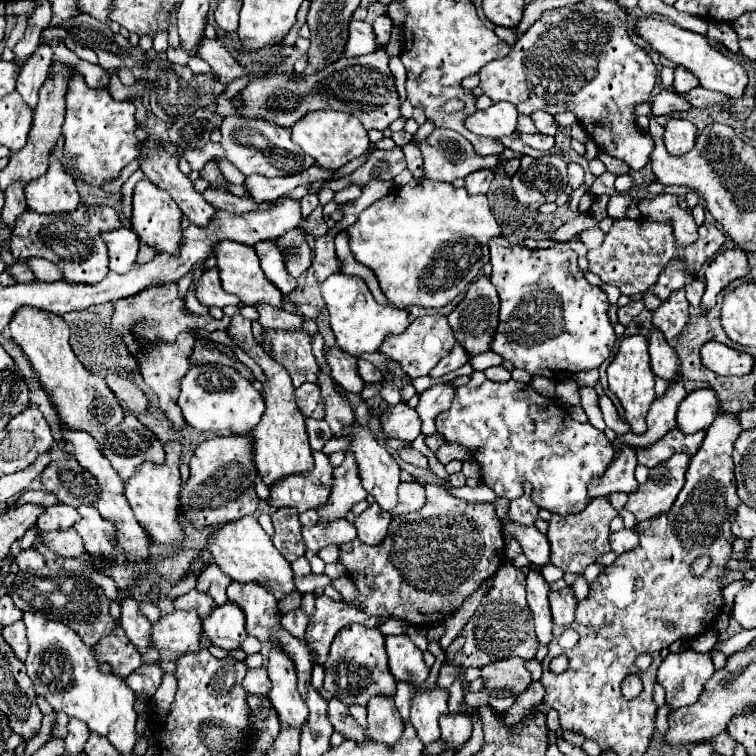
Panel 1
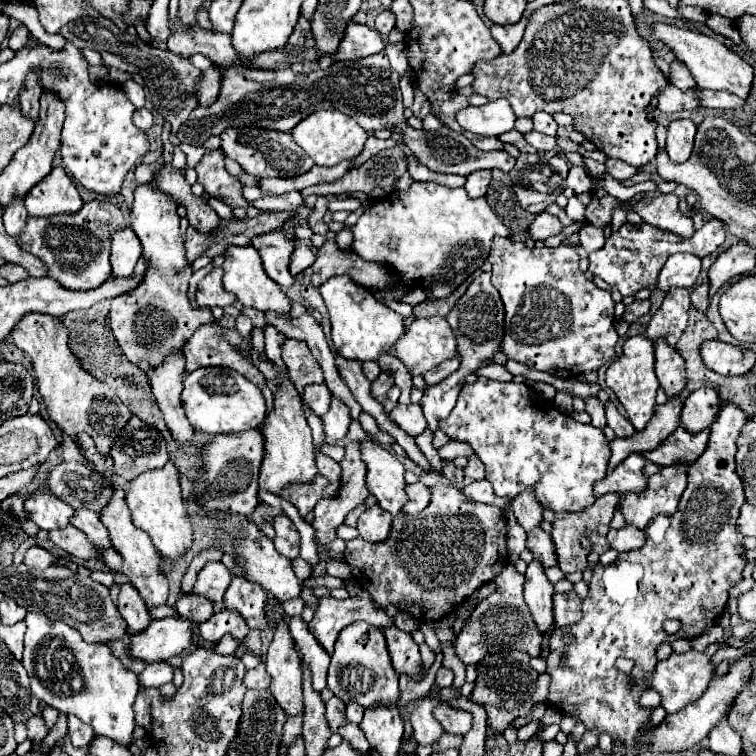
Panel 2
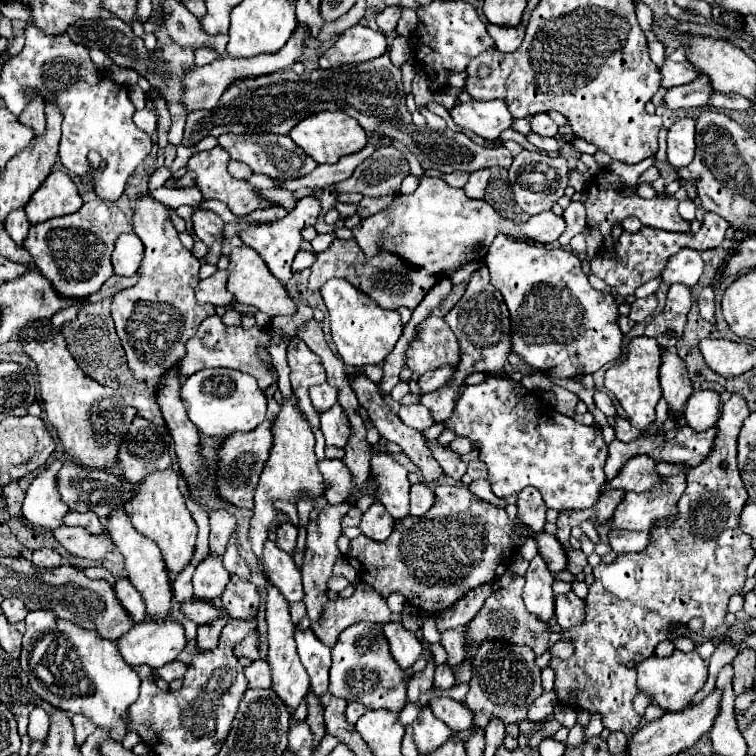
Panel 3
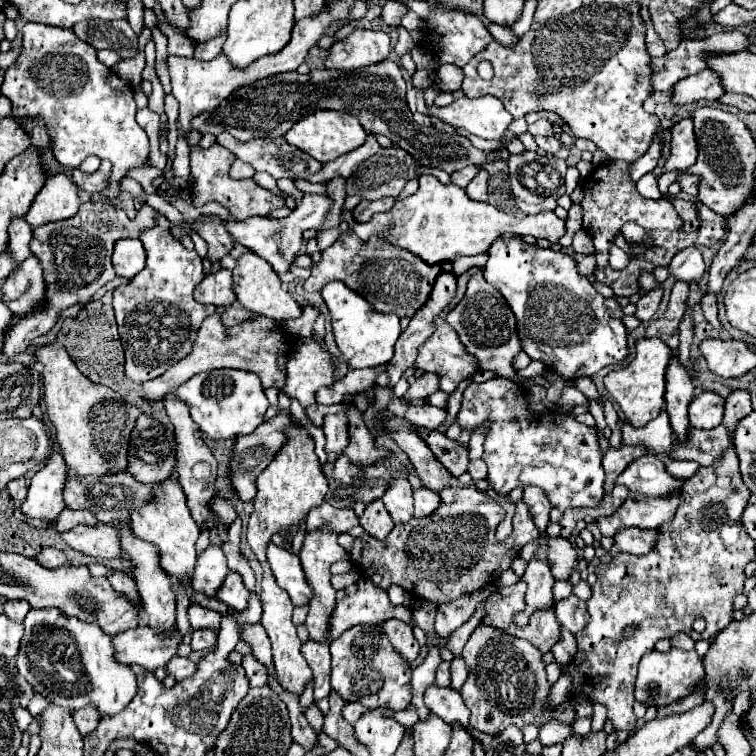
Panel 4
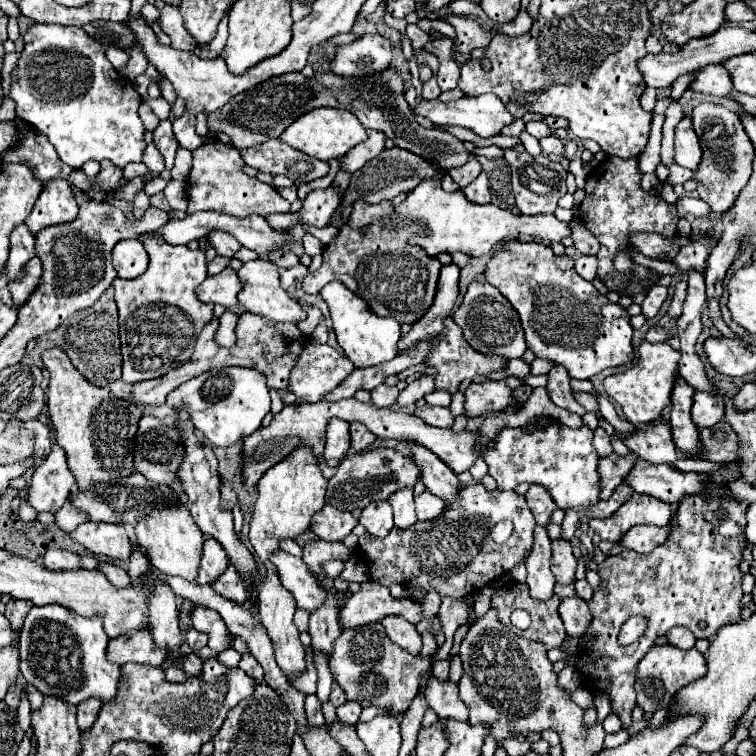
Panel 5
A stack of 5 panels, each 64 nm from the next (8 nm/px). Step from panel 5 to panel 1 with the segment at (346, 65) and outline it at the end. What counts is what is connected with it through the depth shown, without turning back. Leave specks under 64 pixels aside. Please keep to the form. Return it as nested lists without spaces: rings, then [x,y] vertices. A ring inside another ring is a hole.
[[[352,20],[344,56],[362,56],[362,54],[370,54],[374,50],[376,50],[376,38],[374,38],[372,26],[368,22]]]

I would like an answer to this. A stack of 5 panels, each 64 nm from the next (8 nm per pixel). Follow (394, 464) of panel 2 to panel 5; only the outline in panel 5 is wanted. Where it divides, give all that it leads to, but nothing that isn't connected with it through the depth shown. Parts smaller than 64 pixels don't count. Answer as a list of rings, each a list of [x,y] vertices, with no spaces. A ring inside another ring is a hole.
[[[400,488],[400,492],[392,494],[386,500],[394,510],[394,524],[398,528],[410,528],[416,524],[416,512],[414,512],[414,494],[412,488]]]

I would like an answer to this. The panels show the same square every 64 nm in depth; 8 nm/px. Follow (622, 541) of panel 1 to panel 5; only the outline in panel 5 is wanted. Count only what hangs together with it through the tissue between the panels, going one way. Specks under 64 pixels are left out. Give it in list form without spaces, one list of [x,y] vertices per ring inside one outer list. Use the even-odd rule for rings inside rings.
[[[658,526],[630,528],[624,534],[624,540],[620,540],[620,546],[634,550],[638,554],[648,554],[650,550],[654,550],[656,546],[660,546],[666,540],[668,530],[670,530],[670,526],[664,526],[664,528],[658,528]]]

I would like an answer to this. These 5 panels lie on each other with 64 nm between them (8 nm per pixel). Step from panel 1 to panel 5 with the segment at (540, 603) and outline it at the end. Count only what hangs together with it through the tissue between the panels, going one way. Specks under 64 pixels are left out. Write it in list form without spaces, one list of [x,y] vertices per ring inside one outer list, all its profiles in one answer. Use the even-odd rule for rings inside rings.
[[[536,526],[534,530],[532,554],[526,560],[526,568],[528,568],[526,584],[530,588],[530,596],[540,602],[548,600],[552,596],[556,578],[550,572],[550,538],[544,526]],[[517,609],[511,615],[511,622],[517,628],[525,630],[529,628],[531,624],[531,618],[526,611],[521,611],[520,609]]]

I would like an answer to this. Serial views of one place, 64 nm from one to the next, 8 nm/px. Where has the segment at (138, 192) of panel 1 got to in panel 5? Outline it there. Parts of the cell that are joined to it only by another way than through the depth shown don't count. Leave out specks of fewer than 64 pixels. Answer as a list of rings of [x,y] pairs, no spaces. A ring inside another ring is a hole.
[[[152,234],[144,242],[144,248],[150,256],[148,270],[132,280],[114,280],[124,356],[122,380],[130,384],[160,378],[190,360],[200,330],[214,316],[214,306],[200,302],[194,294],[196,286],[208,276],[206,258],[200,250],[172,246],[158,234]]]

